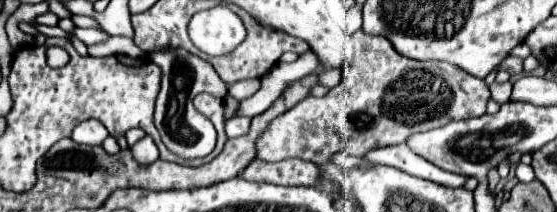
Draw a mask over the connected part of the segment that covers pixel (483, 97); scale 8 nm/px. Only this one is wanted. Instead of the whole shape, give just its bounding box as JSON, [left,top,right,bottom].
[255,30,489,164]

